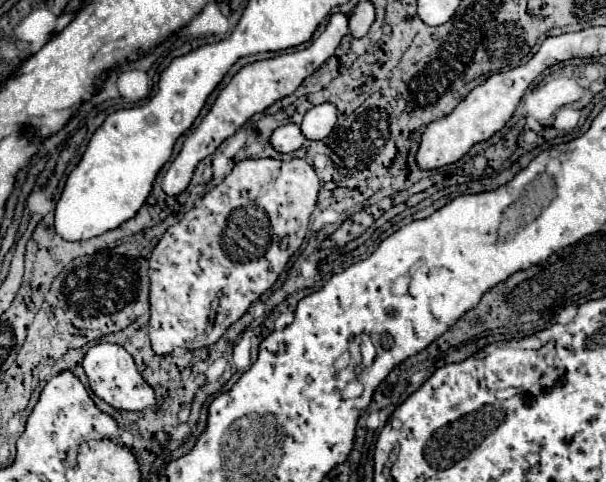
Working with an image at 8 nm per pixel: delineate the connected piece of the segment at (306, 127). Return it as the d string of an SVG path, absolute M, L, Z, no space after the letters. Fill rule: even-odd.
M319 104L305 114L305 118L301 122L301 132L309 140L323 140L333 130L335 122L337 122L337 106Z

